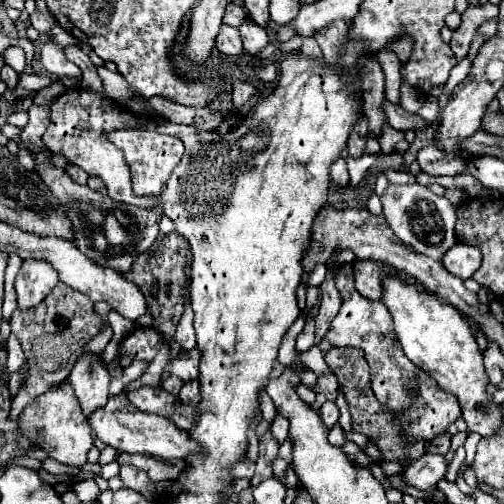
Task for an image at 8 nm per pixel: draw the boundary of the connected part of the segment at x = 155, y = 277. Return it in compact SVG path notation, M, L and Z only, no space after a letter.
M175 232L169 234L169 236L161 234L155 240L155 244L151 246L151 262L149 262L151 264L151 272L145 268L147 264L143 264L141 258L139 258L137 264L135 264L135 268L131 272L123 274L125 280L137 284L143 290L143 294L147 298L147 304L149 304L149 312L153 316L153 328L159 330L165 338L173 338L175 328L179 324L179 318L183 314L183 296L181 296L181 290L187 284L187 278L185 278L185 272L183 272L187 248L189 248L189 244L187 244L187 240L183 236L179 236Z

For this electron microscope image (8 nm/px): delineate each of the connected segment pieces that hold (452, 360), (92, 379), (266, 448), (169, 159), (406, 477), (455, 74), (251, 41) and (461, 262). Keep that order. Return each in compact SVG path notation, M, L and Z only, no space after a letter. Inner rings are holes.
M385 276L381 286L381 300L393 316L395 334L403 346L405 356L415 366L425 370L441 386L441 390L447 390L459 398L463 420L471 432L479 432L481 436L495 434L503 422L501 406L495 406L491 396L485 392L487 374L469 322L451 304L441 302L435 294L417 292L415 286L409 286L399 276Z
M83 352L69 374L69 382L75 388L85 418L107 404L111 374L99 354Z
M269 426L267 432L259 438L259 454L256 464L271 464L278 454L279 447L279 440L271 434L271 426Z
M131 128L115 130L115 132L109 134L109 138L125 154L125 160L127 160L127 164L131 168L133 192L137 196L159 196L161 190L167 184L169 174L173 172L173 168L179 164L179 160L183 156L183 142L179 138L165 136L165 134L159 134L155 130L145 130L145 128L139 128L139 130L135 130L135 128L133 130Z
M423 454L415 462L411 462L411 466L405 468L405 472L401 474L401 478L411 488L429 490L441 478L445 478L445 472L447 472L445 456L439 456L439 454Z
M465 58L465 60L461 60L459 64L455 64L453 66L453 70L451 70L451 76L449 76L449 80L447 80L447 84L445 84L445 90L447 92L451 92L467 74L469 74L469 68L471 68L471 62Z
M247 18L247 20L239 26L239 34L241 34L241 38L243 38L243 48L253 56L253 60L255 60L257 64L261 64L261 62L257 60L257 52L269 44L269 36L267 36L265 28L259 26L259 24L255 24L255 22L251 22L251 18Z
M455 244L441 260L441 264L455 276L459 276L461 280L467 280L473 276L473 272L479 268L481 262L481 254L479 248L475 246L467 246L467 244Z

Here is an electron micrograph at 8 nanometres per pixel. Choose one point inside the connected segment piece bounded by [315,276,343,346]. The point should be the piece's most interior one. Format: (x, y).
(331, 300)

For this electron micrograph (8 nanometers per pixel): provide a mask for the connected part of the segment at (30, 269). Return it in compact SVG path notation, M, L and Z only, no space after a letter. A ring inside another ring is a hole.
M35 258L23 260L15 280L19 308L37 306L55 288L57 282L59 282L59 274L51 264Z

